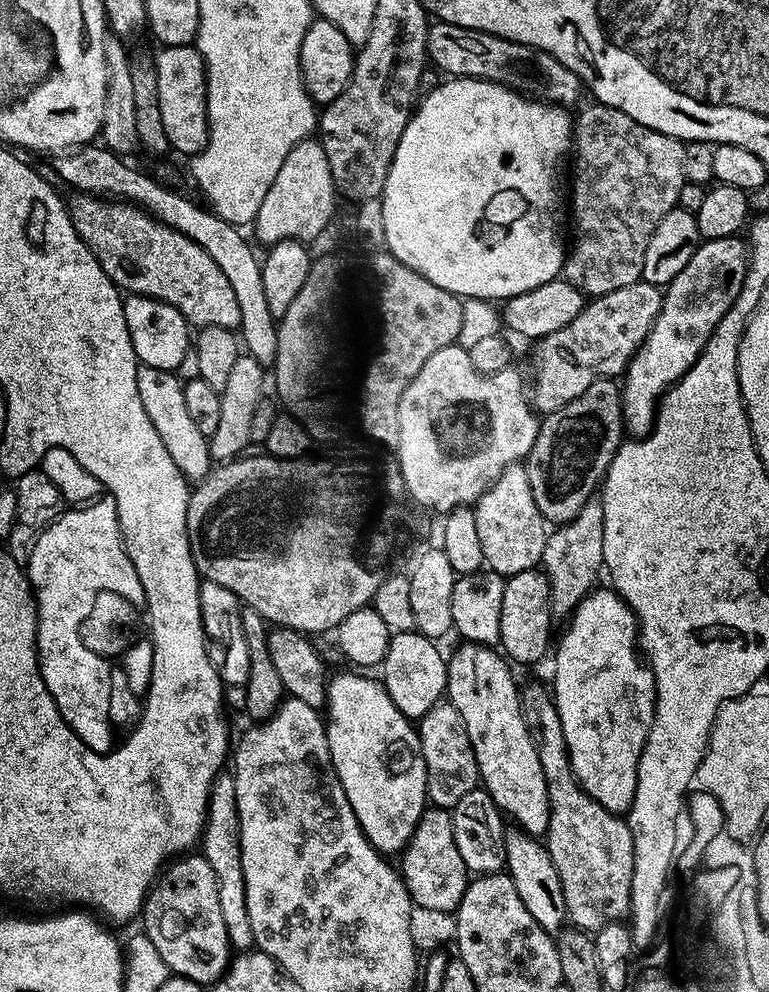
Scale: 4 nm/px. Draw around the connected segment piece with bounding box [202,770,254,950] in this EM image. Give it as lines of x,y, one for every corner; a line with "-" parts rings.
228,770
221,771
216,777
208,796
208,814
204,818
202,833
202,855
206,862
210,862
214,878
218,878
218,903
222,906
222,919
226,921
228,941
233,949
251,949
254,944
254,930
250,930
250,913
246,911
246,880
242,878
238,798
234,794
234,775

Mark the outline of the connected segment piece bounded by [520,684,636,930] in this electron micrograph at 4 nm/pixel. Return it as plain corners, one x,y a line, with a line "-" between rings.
540,684
523,685
520,688
520,713
530,730
530,738
538,750
538,762
542,762
542,775
546,778
546,794
550,802
550,818
546,833
546,847
562,878
562,894
566,894
568,920
581,930
599,930
606,924
623,921
629,915
632,903
630,890
636,873
636,838
623,815
602,807
576,779
570,754
566,746
566,734
562,734
562,722
558,718
556,701
551,691

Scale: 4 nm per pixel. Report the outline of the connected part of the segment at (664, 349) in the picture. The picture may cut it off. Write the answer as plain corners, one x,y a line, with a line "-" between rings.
735,235
717,240
704,240
690,258
690,262
686,264
685,269
666,285
664,301
650,334
642,342
639,350
632,355
632,361
622,373
620,405
624,411
625,429
633,437
643,438
651,432
656,422
656,409
660,407
664,393
692,369
694,362
700,357
704,347
708,345
708,339
714,334
718,322
722,322
730,306
734,306
742,290
742,282
748,273
750,255
749,245
745,241
743,244
740,239
739,235

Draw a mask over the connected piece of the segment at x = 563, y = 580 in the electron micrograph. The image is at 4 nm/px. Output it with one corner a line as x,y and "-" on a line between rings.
593,498
570,518
570,522
553,527
548,532
548,541
544,547
542,571
548,578
552,615
556,618
567,618
593,591
597,583
596,575
601,575
604,568
604,555
602,554
602,533
606,530
604,521
604,506
599,499

